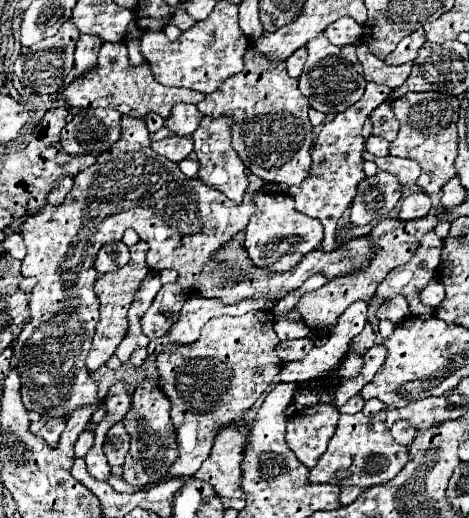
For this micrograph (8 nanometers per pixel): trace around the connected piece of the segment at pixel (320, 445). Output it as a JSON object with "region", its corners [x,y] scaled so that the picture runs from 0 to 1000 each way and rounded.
{"region":[[[678,778],[614,809],[610,855],[644,898],[670,902],[678,882],[695,871],[695,859],[721,817],[721,801],[725,797],[708,778]]]}

